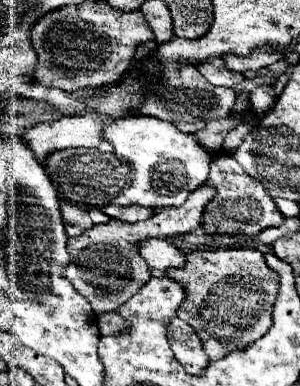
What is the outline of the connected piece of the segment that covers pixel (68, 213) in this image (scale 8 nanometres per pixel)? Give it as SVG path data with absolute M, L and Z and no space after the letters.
M62 204L60 212L62 212L62 220L64 220L64 228L66 228L68 236L80 236L82 232L86 232L88 228L94 226L94 222L90 220L90 216L84 208L78 208L72 204Z

